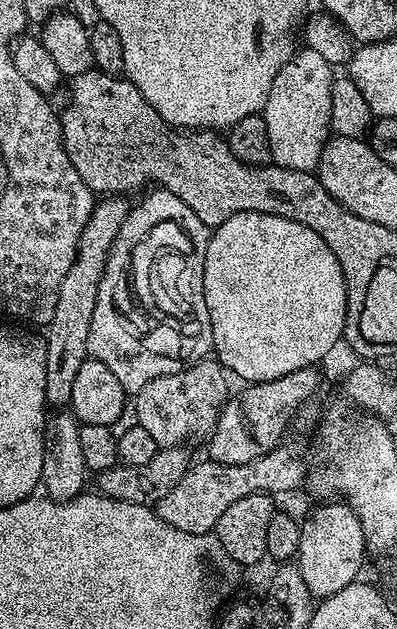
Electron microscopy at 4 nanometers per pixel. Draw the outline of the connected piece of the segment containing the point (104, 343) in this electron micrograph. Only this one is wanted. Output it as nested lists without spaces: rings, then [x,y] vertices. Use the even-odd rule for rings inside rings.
[[[112,247],[107,257],[105,272],[99,281],[99,289],[95,297],[95,313],[91,313],[91,333],[87,333],[87,345],[90,356],[103,361],[103,365],[107,365],[107,369],[111,369],[111,373],[115,373],[115,377],[119,377],[119,385],[123,385],[126,393],[136,393],[143,389],[143,385],[147,385],[147,381],[160,375],[175,373],[181,369],[177,363],[163,365],[159,362],[150,362],[149,358],[143,355],[140,343],[137,343],[136,339],[129,335],[129,331],[125,330],[125,326],[122,326],[112,305],[112,290],[114,288],[112,281],[117,277],[116,271],[117,250]]]

